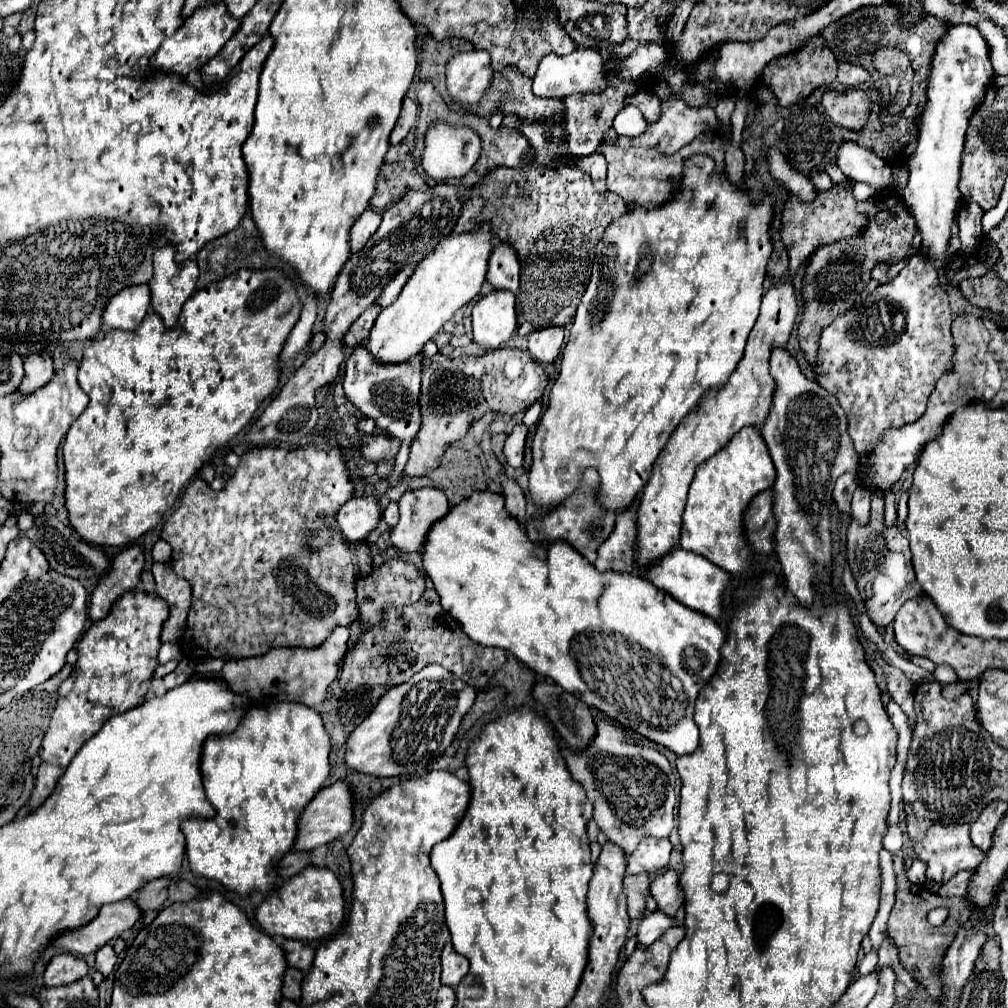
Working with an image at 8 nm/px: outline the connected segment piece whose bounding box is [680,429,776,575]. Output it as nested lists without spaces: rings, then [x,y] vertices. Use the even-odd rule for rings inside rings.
[[[742,429],[716,457],[696,469],[682,517],[682,549],[706,557],[732,575],[754,571],[754,549],[744,535],[744,513],[752,497],[770,489],[774,479],[776,469],[760,431]]]

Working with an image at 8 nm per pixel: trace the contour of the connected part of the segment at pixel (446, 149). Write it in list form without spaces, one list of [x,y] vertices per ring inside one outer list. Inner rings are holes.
[[[436,123],[426,133],[426,147],[422,153],[422,169],[426,175],[434,181],[446,181],[446,179],[460,179],[464,177],[480,157],[480,137],[464,125],[448,125],[448,123]]]

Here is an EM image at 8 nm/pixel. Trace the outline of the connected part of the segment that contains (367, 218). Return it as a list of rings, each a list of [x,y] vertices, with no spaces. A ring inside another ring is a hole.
[[[366,209],[366,211],[362,213],[362,217],[354,223],[352,233],[350,233],[352,253],[356,253],[356,251],[368,241],[368,237],[380,227],[380,221],[382,221],[380,213],[376,213],[376,211],[372,211],[372,209]]]

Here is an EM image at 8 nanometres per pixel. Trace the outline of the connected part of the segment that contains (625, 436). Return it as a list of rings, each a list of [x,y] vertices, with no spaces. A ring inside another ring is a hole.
[[[692,155],[686,159],[684,165],[684,181],[682,181],[682,191],[680,197],[672,197],[668,205],[654,209],[652,213],[628,213],[620,217],[620,221],[614,221],[600,243],[596,245],[596,259],[592,265],[592,277],[586,287],[586,293],[580,299],[580,305],[576,309],[576,317],[570,329],[570,339],[562,351],[562,363],[560,363],[560,373],[550,389],[550,403],[546,413],[542,415],[538,423],[538,431],[534,433],[532,439],[532,467],[530,467],[530,495],[536,507],[540,509],[554,509],[562,501],[566,501],[576,489],[580,489],[580,481],[584,477],[584,471],[588,467],[594,467],[600,475],[600,487],[596,493],[596,503],[604,507],[606,511],[612,513],[622,513],[626,511],[646,485],[652,465],[658,457],[658,453],[664,449],[666,441],[674,433],[674,429],[682,423],[682,419],[692,413],[692,409],[698,407],[698,401],[702,401],[710,391],[718,391],[726,385],[728,377],[736,369],[738,361],[742,359],[744,345],[748,339],[748,333],[752,331],[758,309],[760,309],[760,299],[762,299],[762,283],[766,277],[766,263],[772,253],[772,241],[768,235],[768,227],[774,215],[774,201],[772,199],[762,199],[758,203],[752,203],[748,195],[738,193],[738,189],[728,181],[728,177],[720,177],[714,169],[714,161],[706,155]],[[722,203],[720,215],[708,215],[710,205]]]

